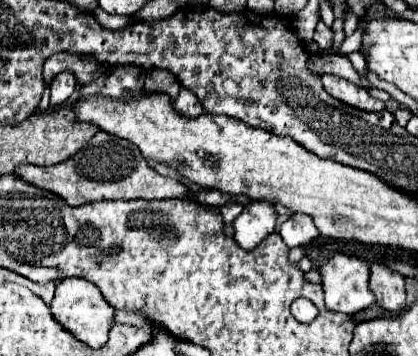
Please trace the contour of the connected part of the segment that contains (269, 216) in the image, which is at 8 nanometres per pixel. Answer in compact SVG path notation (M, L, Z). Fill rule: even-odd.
M250 201L234 221L234 239L244 249L254 249L276 229L276 209L270 201Z

